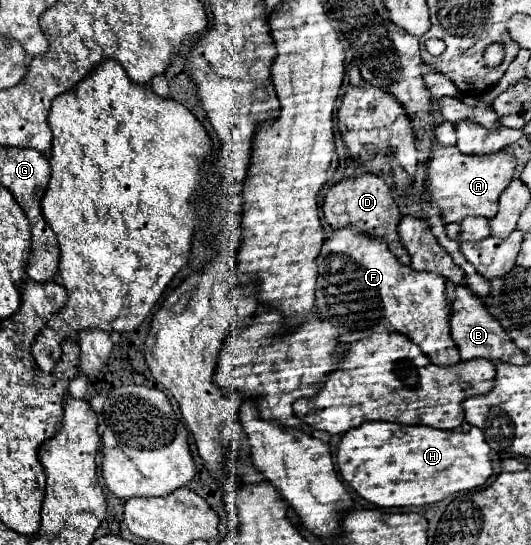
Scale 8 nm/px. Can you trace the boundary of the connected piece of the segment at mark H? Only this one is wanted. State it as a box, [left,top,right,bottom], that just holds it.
[336,421,492,507]

